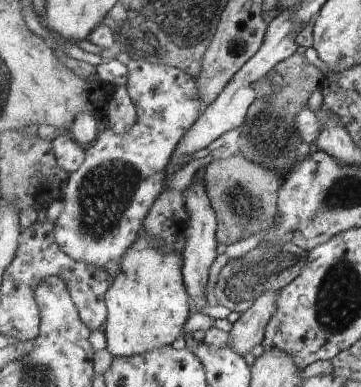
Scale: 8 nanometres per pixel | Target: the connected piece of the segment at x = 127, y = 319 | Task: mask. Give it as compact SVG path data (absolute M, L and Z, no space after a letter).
M141 233L128 253L123 255L119 273L111 279L105 303L108 307L108 318L103 330L108 339L108 350L117 357L143 355L153 349L173 345L181 335L185 335L187 319L191 317L191 297L185 287L184 256L181 252L171 253L157 247L155 237Z

